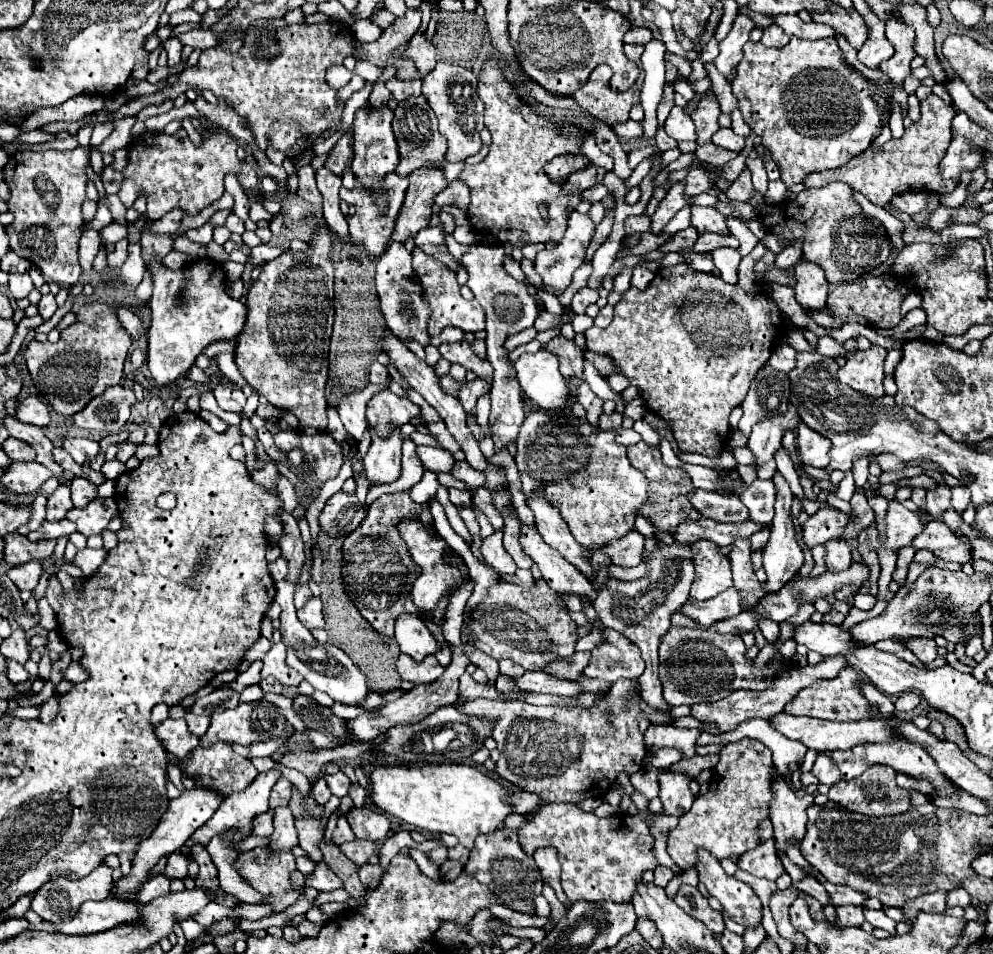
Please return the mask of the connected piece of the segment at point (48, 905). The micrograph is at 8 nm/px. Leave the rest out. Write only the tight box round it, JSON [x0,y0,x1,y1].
[32,864,114,922]

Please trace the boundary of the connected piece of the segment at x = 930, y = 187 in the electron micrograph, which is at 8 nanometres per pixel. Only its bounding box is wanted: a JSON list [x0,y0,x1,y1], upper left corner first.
[804,94,956,206]

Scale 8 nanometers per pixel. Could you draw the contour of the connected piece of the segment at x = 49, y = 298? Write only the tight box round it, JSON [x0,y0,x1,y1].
[38,294,58,320]

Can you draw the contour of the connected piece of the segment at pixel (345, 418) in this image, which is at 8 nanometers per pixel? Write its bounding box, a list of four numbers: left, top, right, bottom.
[338,382,388,440]

